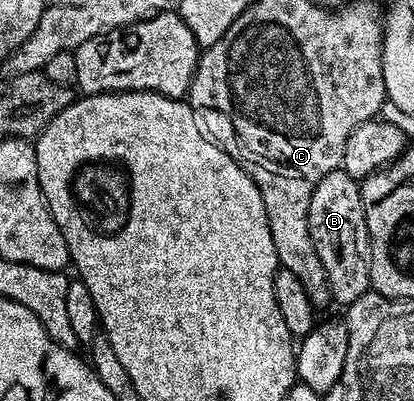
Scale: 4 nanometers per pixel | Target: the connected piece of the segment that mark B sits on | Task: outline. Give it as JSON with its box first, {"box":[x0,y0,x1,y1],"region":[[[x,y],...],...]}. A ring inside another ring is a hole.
{"box":[308,168,371,308],"region":[[[341,168],[328,172],[328,176],[316,184],[316,192],[312,192],[312,204],[308,204],[308,228],[316,256],[320,256],[324,272],[328,272],[333,301],[339,302],[342,308],[349,308],[371,289],[370,237],[359,179],[348,176]]]}

